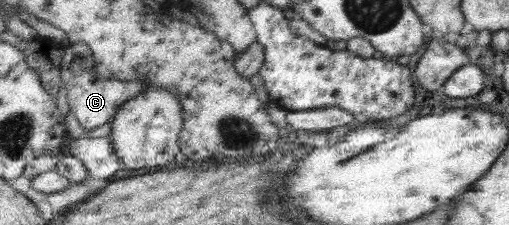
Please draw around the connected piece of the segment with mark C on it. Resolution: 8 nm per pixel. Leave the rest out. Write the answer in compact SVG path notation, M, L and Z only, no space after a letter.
M80 42L72 43L70 48L66 48L61 64L61 80L67 86L66 98L69 108L75 114L81 128L86 130L86 132L98 129L99 126L110 122L120 105L131 100L140 89L148 85L142 78L137 78L137 80L131 80L130 82L101 79L94 76L91 63L88 45Z

